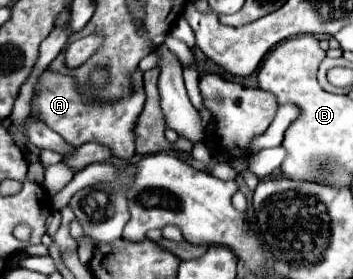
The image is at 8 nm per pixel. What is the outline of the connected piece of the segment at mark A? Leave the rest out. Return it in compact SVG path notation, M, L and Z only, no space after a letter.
M44 69L44 73L38 77L38 83L34 87L34 97L30 101L32 107L30 115L44 121L52 131L60 133L64 141L68 141L72 147L80 147L84 143L98 143L98 145L106 145L112 157L130 161L136 155L134 127L142 113L144 99L146 95L142 87L140 69L132 73L132 93L128 93L128 97L120 97L120 101L86 101L78 85L68 75L52 73L50 69Z

